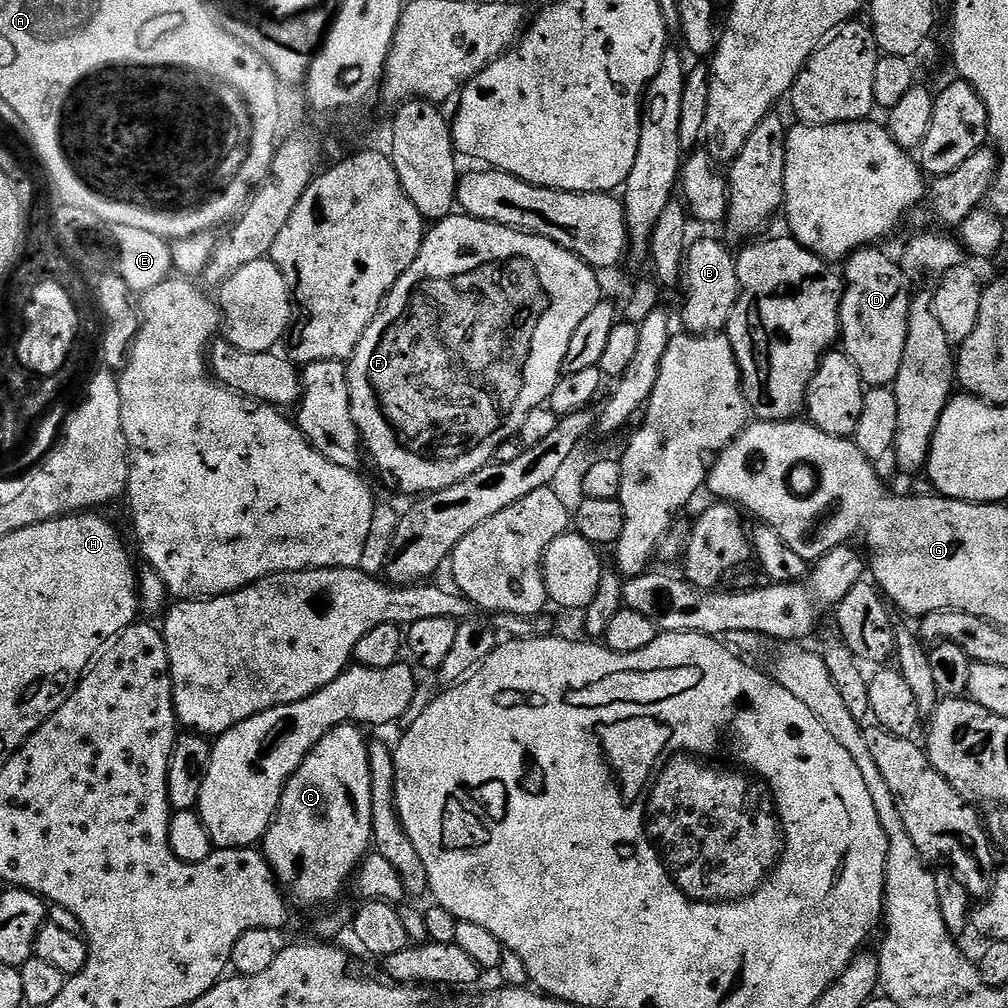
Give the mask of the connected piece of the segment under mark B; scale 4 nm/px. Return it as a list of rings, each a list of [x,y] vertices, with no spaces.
[[[693,239],[687,245],[687,255],[683,259],[682,287],[684,286],[684,324],[689,333],[697,336],[720,334],[728,327],[728,319],[740,294],[740,283],[736,273],[736,256],[728,253],[727,243],[719,244],[716,240]]]

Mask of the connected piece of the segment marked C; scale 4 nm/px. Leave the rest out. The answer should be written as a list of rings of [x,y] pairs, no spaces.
[[[352,722],[340,724],[315,744],[302,766],[298,766],[296,773],[286,782],[276,816],[262,841],[262,851],[276,876],[276,883],[293,901],[296,899],[308,908],[338,899],[373,847],[372,779],[368,761],[370,740],[364,737],[363,731],[363,727]]]

